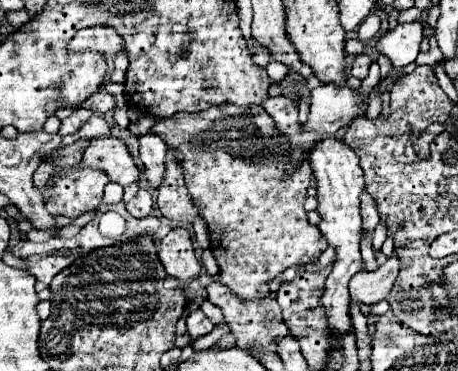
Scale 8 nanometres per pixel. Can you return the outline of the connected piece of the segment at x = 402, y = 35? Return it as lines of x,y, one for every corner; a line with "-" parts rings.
398,23
394,29
380,35
376,49
390,59
392,67
406,67
418,57
422,37
420,23

